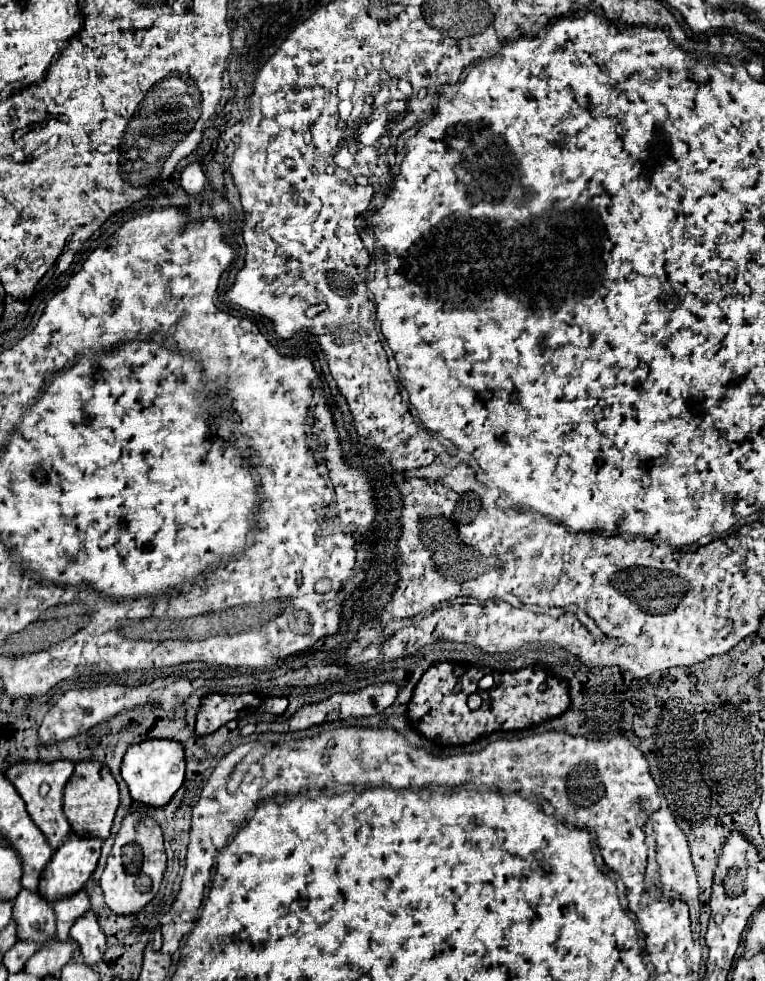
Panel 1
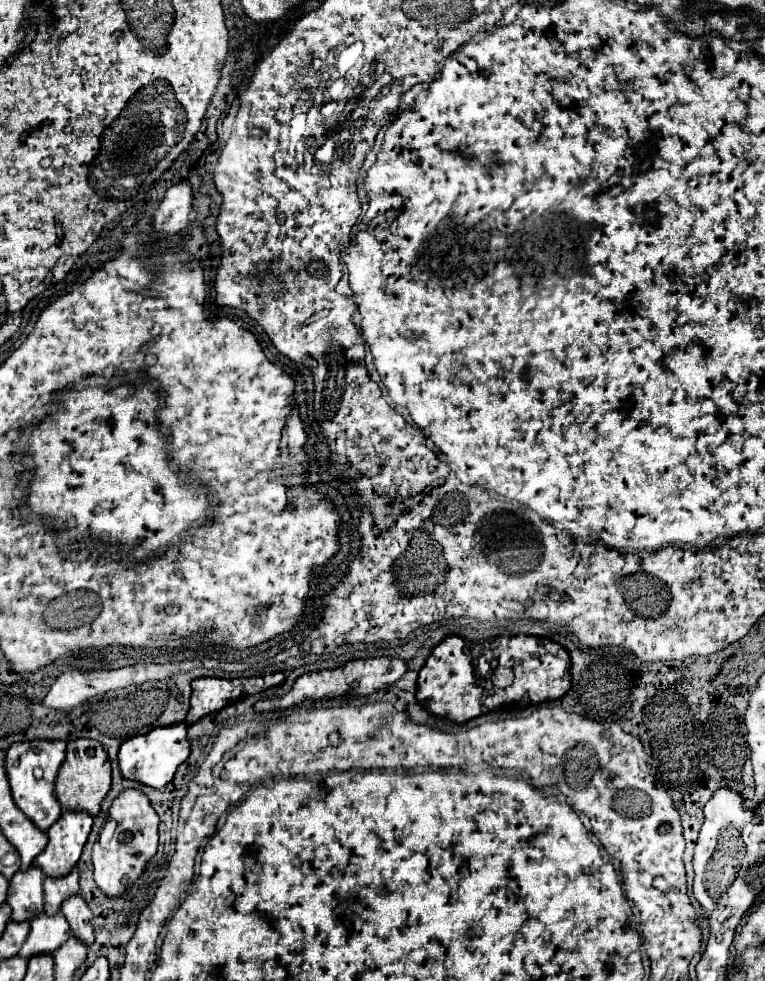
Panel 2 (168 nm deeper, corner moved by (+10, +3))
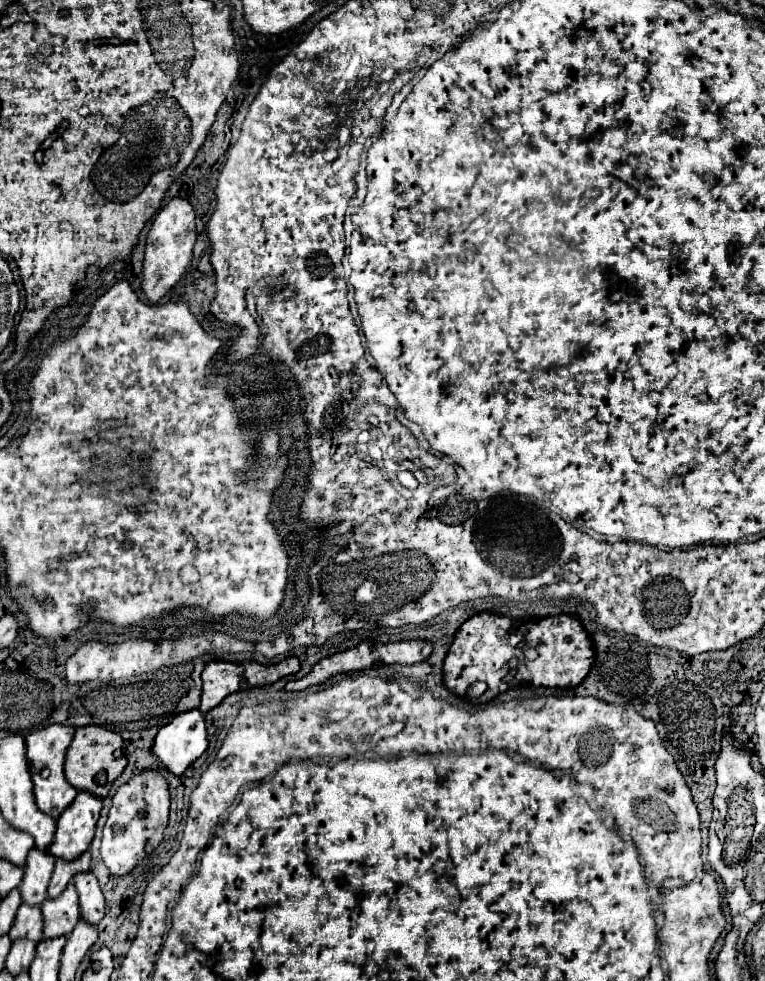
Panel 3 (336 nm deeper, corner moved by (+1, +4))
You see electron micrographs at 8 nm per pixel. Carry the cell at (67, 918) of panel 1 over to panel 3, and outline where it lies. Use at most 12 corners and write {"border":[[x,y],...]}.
{"border":[[90,852],[56,860],[48,896],[58,898],[76,874],[90,870]]}

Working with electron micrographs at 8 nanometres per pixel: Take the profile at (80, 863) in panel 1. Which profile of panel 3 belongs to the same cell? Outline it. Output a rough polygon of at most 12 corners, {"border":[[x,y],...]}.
{"border":[[80,792],[48,852],[68,862],[94,838],[102,800]]}

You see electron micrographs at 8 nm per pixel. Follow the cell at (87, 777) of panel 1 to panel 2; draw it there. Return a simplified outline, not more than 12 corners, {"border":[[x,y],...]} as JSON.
{"border":[[73,739],[55,781],[63,809],[99,813],[111,765],[99,741]]}

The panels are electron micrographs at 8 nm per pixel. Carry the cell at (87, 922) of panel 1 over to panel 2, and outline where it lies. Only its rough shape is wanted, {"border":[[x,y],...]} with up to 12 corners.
{"border":[[79,893],[61,905],[73,935],[93,941],[93,913]]}

